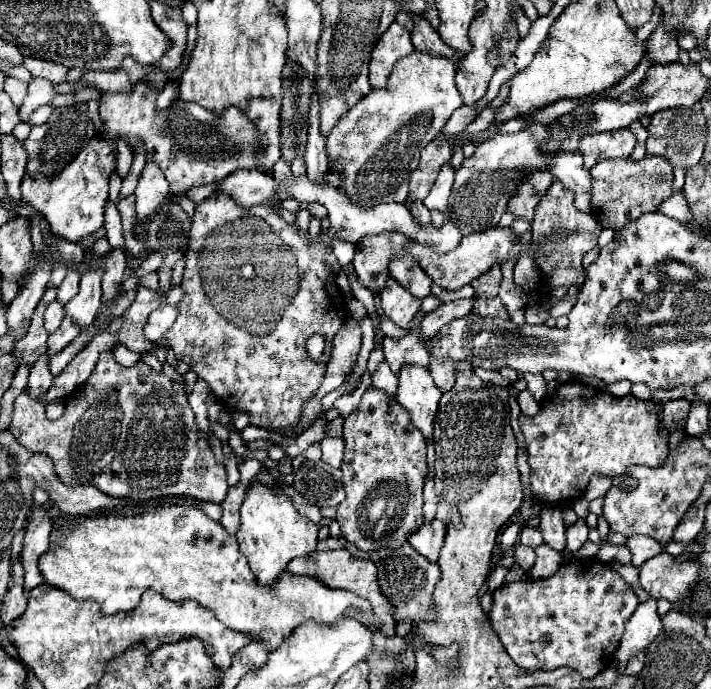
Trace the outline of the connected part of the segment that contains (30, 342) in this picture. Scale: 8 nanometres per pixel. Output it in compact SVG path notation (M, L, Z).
M46 288L38 308L34 310L34 316L32 316L26 336L14 344L12 356L16 358L16 366L20 366L20 364L32 366L36 362L36 358L40 358L40 354L46 352L48 332L44 330L44 310L54 298L56 298L56 288Z

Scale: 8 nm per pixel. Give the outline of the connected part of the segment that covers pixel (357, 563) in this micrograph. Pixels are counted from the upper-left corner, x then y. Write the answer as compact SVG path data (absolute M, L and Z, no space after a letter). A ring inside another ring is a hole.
M330 550L330 552L314 552L310 558L304 558L304 560L296 558L294 562L290 562L288 570L290 570L292 574L298 574L298 576L310 576L310 578L316 578L318 582L322 582L322 584L328 586L328 588L350 590L350 592L358 594L360 598L366 598L366 600L372 604L374 614L380 618L384 634L386 634L386 636L394 636L394 634L396 634L394 610L392 610L392 604L388 602L388 598L384 598L384 594L380 592L374 562L366 562L366 560L354 558L348 550Z

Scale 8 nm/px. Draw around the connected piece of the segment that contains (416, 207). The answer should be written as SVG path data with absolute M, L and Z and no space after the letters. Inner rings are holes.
M406 200L406 204L410 206L410 210L412 210L412 216L416 218L416 222L420 222L422 226L426 226L426 224L430 222L430 210L424 206L424 202L420 202L420 200L416 200L416 202L412 202L412 200Z

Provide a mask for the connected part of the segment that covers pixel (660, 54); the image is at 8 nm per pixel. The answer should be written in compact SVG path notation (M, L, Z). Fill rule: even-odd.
M660 22L648 40L646 56L652 58L656 64L670 64L678 60L678 50L680 48L676 38L672 38L672 34L668 34L668 30L664 30L664 24Z

